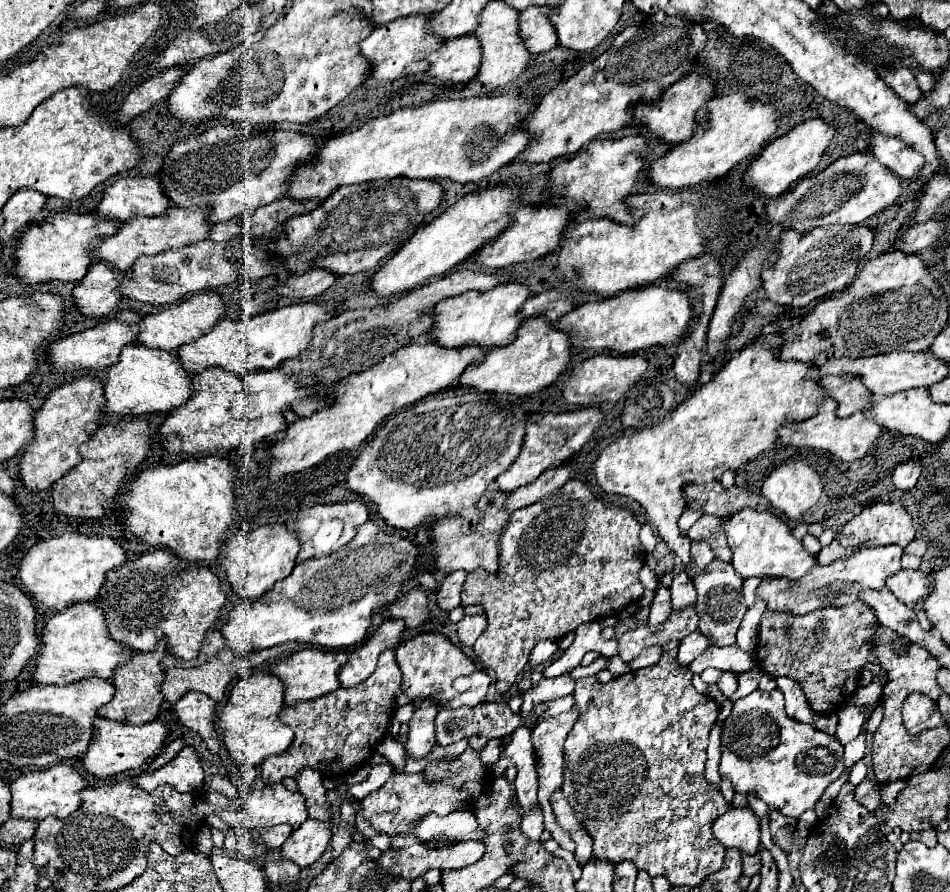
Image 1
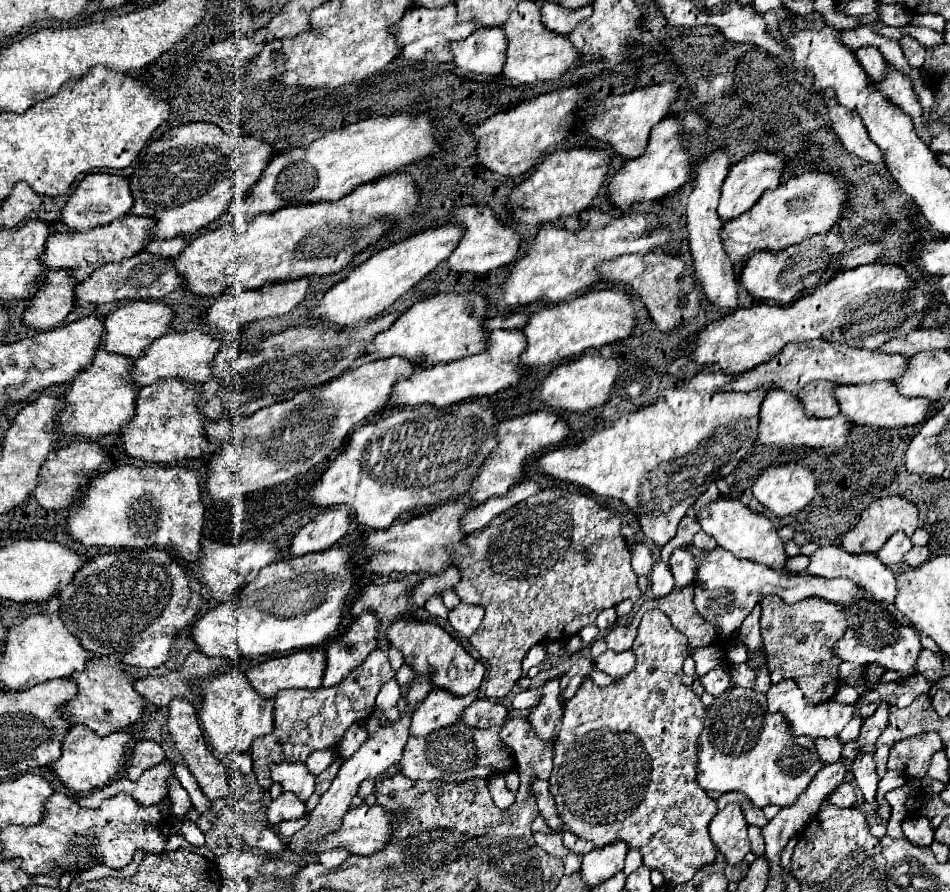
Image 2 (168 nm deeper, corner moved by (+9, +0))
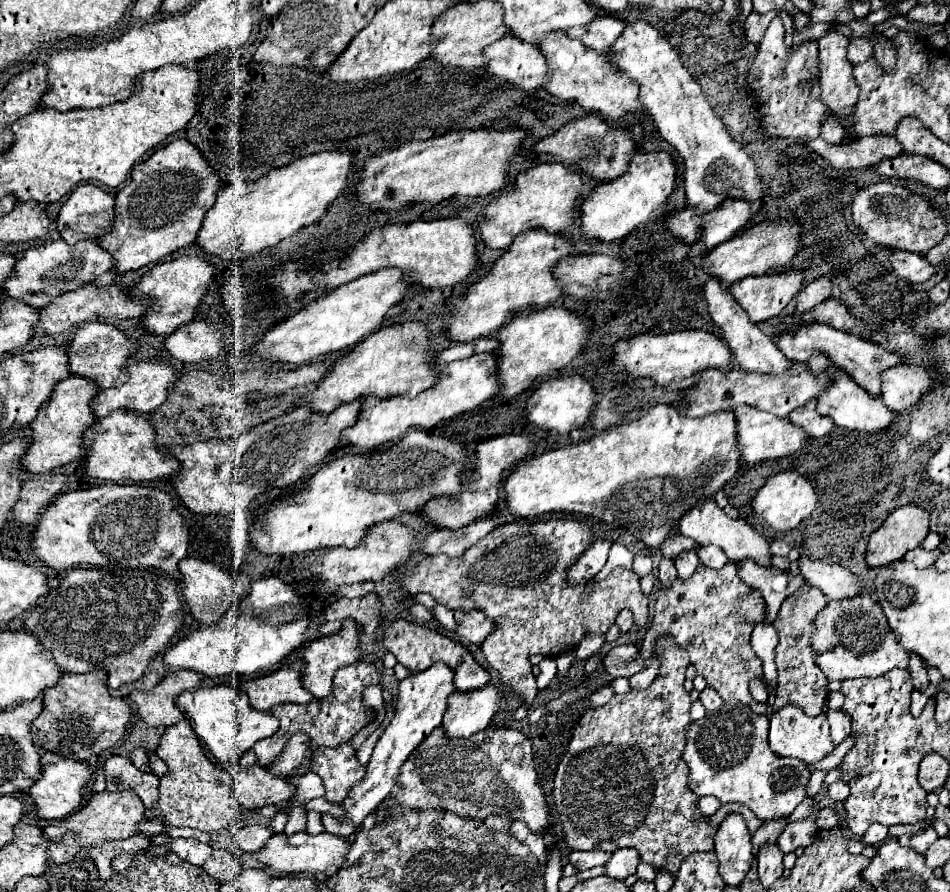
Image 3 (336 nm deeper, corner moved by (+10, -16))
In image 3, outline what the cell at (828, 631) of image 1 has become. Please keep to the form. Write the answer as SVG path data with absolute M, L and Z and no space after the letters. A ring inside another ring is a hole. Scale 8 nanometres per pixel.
M804 586L792 596L788 596L780 612L774 620L774 628L778 632L778 646L776 646L776 668L778 668L778 688L776 688L776 700L774 710L782 708L784 704L798 704L808 716L818 716L824 712L824 702L830 694L828 690L828 678L822 674L822 670L816 666L814 652L812 652L812 636L814 636L814 622L820 610L826 604L826 596L814 588Z

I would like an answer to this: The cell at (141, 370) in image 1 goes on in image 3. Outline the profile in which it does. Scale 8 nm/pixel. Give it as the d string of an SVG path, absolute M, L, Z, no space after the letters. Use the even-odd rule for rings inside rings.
M70 376L64 382L56 384L50 400L46 400L38 408L38 416L30 424L34 444L28 448L28 452L22 460L26 470L44 474L54 468L66 466L70 462L80 462L86 458L88 448L84 448L82 438L84 438L84 432L96 422L90 402L96 398L98 390L100 388L96 388L96 384L92 384L92 380L84 380L84 376L74 376L74 378Z

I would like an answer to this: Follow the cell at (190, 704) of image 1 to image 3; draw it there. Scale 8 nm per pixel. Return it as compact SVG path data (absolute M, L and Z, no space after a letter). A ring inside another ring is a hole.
M184 718L168 726L160 738L156 754L168 764L168 774L160 780L160 802L154 810L146 810L146 818L164 816L166 826L190 826L204 832L220 830L242 816L240 804L230 792L230 774L216 768L204 754L200 740L194 736L190 722Z

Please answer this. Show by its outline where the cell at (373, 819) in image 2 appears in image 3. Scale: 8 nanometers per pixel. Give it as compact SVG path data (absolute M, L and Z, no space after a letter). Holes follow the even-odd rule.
M300 832L300 834L292 834L292 836L286 836L286 834L274 834L268 844L258 852L254 854L254 858L274 870L280 870L280 872L286 872L286 874L306 874L306 876L314 876L318 872L324 872L328 870L330 866L336 866L340 868L344 862L346 862L346 856L350 852L350 846L352 842L344 836L334 836L334 834L328 834L328 832L322 832L322 834L308 834L308 832Z

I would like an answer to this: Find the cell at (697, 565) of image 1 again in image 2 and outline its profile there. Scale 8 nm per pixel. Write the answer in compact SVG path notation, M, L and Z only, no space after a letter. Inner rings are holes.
M699 532L699 534L693 536L693 546L695 548L717 548L717 542L709 534Z

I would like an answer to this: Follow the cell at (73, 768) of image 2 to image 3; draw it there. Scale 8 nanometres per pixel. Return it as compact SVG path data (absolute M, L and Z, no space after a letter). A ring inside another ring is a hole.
M44 752L42 754L42 776L40 780L36 780L30 788L30 796L34 798L34 806L36 810L30 812L30 816L42 818L42 820L52 820L52 818L64 818L68 814L72 814L78 806L82 806L90 794L90 766L86 762L80 762L76 756L72 756L72 752L66 754L58 754L58 752Z

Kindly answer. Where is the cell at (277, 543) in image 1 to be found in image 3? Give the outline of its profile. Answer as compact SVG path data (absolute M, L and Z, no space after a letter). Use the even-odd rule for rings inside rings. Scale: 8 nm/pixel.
M184 558L180 562L180 572L184 574L184 600L200 624L214 624L216 620L220 620L228 608L240 603L252 586L252 578L248 574L240 572L238 576L232 576L228 570L198 558Z

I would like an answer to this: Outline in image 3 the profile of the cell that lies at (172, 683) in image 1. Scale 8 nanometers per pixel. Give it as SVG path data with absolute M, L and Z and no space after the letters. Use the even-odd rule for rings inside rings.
M183 670L168 673L168 676L152 690L140 692L132 690L130 700L136 702L140 718L150 726L172 726L184 718L176 706L180 692L197 688L205 677L202 674Z

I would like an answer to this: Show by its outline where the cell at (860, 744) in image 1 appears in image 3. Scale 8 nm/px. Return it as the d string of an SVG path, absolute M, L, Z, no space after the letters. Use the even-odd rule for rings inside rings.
M820 796L814 798L814 804L812 804L812 812L808 818L804 820L798 820L798 822L790 822L784 832L778 836L776 844L778 848L784 852L784 854L790 854L794 852L796 848L806 848L808 844L812 844L812 840L816 838L816 816L820 812Z

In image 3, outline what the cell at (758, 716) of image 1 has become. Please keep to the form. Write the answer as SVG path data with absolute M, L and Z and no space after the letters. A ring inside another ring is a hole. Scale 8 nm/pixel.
M724 702L718 710L696 720L688 730L682 758L690 768L690 790L694 794L716 796L722 804L742 802L762 822L790 816L808 798L808 764L776 756L768 746L768 718L754 714L740 702Z

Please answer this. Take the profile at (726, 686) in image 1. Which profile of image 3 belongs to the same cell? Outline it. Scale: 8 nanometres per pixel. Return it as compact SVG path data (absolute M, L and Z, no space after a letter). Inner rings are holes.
M704 688L700 692L700 702L704 704L706 710L718 710L722 706L722 698L714 688Z

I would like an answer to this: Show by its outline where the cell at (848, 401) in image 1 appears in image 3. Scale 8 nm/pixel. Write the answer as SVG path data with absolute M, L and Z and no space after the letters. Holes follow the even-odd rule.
M810 400L808 404L804 404L796 412L792 412L792 416L788 416L788 420L792 424L804 428L806 434L812 436L812 438L820 438L820 436L832 434L832 430L834 430L832 420L828 420L826 416L820 416L816 412L816 400Z

